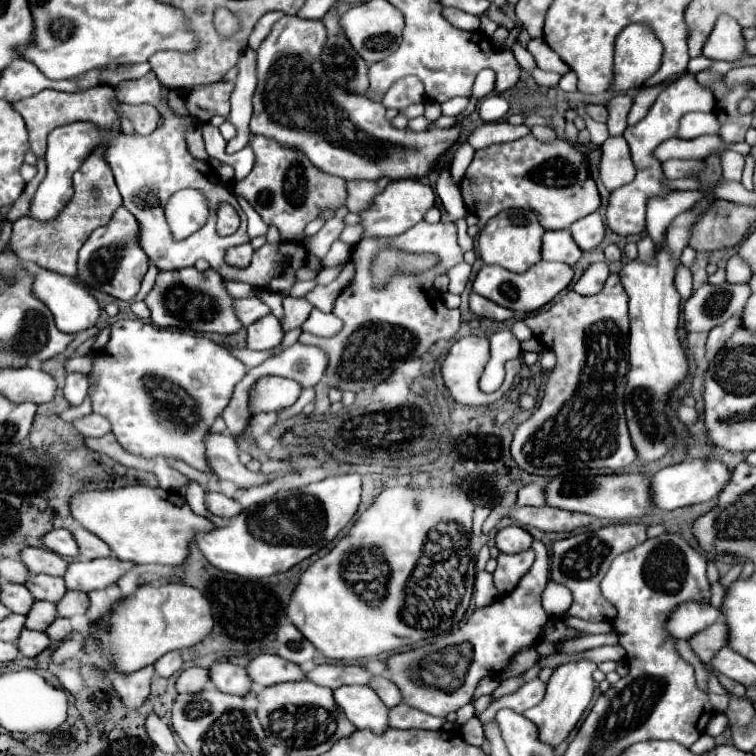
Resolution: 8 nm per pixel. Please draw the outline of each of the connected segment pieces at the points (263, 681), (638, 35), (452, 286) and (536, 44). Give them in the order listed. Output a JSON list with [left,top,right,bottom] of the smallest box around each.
[[245,653,305,687],[613,25,663,91],[448,262,472,295],[527,39,567,75]]

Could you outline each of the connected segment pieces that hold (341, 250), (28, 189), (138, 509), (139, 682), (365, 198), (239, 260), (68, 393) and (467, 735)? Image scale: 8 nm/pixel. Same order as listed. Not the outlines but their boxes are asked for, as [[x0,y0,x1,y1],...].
[[323,239,351,267],[5,159,45,221],[69,485,213,565],[111,665,153,711],[347,177,391,213],[227,243,254,269],[63,373,89,407],[461,717,485,747]]

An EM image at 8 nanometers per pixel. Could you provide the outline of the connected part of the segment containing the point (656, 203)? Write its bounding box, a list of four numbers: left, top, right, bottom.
[647,191,699,247]

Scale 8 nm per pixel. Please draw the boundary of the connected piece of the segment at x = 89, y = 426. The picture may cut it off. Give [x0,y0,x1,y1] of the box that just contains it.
[73,413,111,437]

